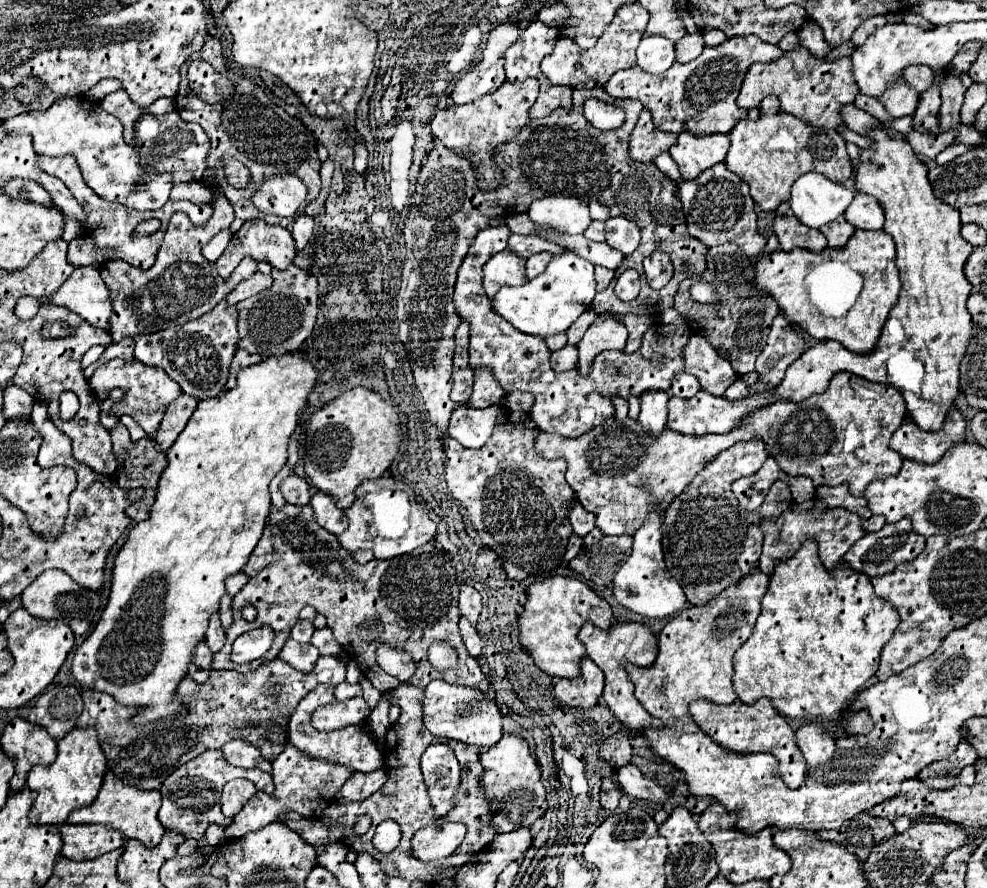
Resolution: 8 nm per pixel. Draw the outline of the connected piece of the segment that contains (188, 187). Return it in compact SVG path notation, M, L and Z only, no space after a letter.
M191 181L191 183L179 183L171 189L171 199L189 199L193 203L213 203L215 195L211 195L211 191L199 183L199 181Z

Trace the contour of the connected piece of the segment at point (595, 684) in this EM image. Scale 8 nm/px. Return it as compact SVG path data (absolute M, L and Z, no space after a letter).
M585 657L581 661L581 677L577 679L555 679L555 697L569 707L591 709L597 705L603 693L603 671Z

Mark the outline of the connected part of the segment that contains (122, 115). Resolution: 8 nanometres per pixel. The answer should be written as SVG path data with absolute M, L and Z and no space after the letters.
M119 89L119 91L113 91L107 97L103 97L99 101L99 105L103 111L115 115L123 123L125 143L133 143L133 125L135 125L135 119L139 119L139 115L143 111L139 107L135 107L135 103L129 99L129 95L123 89Z

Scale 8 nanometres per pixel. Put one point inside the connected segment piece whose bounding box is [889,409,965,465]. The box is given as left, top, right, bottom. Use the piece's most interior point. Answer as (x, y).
(909, 441)

